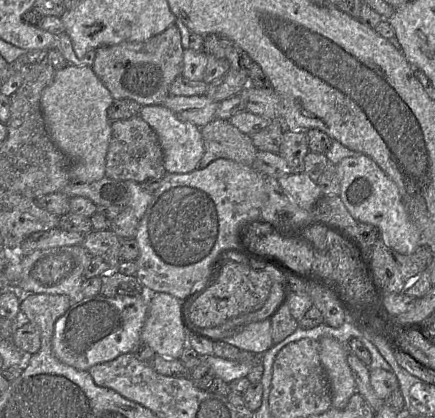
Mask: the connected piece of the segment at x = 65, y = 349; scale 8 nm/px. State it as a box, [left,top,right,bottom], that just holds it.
[52,293,148,371]

